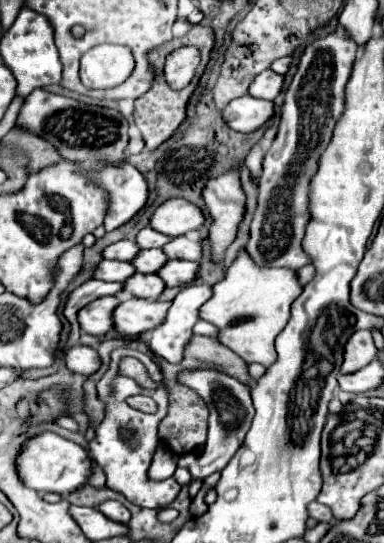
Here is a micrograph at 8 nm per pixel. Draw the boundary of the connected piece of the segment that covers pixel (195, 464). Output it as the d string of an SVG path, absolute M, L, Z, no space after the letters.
M183 370L183 374L179 374L179 382L197 390L199 396L203 396L203 400L207 402L209 412L211 412L209 436L207 436L207 446L203 454L201 456L185 454L179 458L179 466L191 472L191 480L205 480L207 476L221 472L227 466L227 462L233 458L235 450L239 450L239 446L243 444L247 436L247 430L251 428L255 408L251 404L249 388L227 374L219 374L217 370Z

